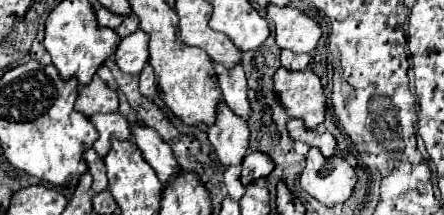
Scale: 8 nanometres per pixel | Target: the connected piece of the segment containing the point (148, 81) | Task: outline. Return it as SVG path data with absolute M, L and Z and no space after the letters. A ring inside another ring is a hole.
M146 64L144 70L140 72L140 94L146 96L146 98L156 94L156 78L154 78L154 72L152 72L150 64Z

